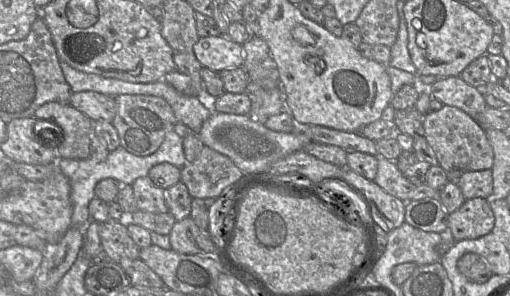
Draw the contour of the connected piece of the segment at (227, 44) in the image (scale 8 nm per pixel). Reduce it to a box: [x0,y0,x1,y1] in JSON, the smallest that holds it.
[193,35,243,73]

